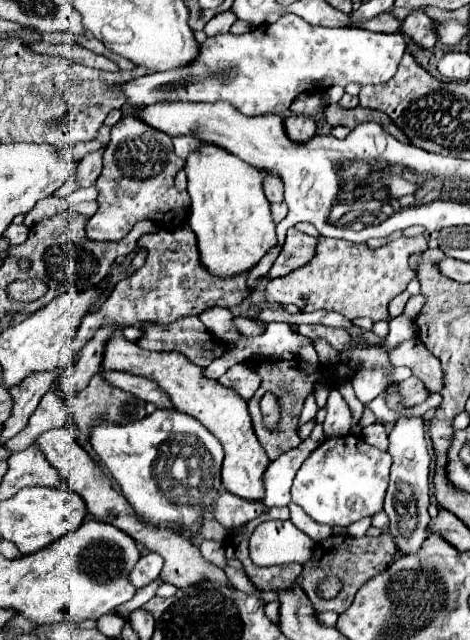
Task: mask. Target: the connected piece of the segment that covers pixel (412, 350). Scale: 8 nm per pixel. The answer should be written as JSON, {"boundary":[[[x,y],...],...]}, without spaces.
{"boundary":[[[410,339],[410,341],[404,341],[402,345],[398,345],[390,353],[390,361],[396,367],[398,365],[410,367],[414,371],[414,375],[420,377],[432,391],[442,389],[442,383],[444,383],[442,365],[432,353],[428,353],[428,349],[418,339]]]}

